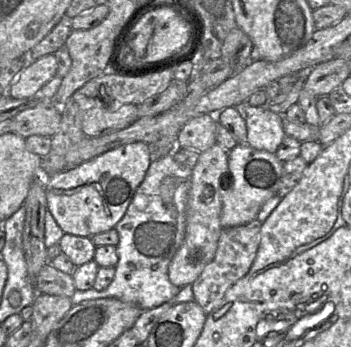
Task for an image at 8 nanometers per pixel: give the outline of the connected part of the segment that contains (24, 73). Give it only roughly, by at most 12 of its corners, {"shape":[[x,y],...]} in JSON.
{"shape":[[54,54],[30,60],[6,91],[31,99],[57,75]]}

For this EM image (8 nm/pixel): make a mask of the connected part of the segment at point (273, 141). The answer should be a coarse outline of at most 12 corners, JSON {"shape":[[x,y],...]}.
{"shape":[[247,109],[246,144],[276,153],[286,137],[283,115]]}

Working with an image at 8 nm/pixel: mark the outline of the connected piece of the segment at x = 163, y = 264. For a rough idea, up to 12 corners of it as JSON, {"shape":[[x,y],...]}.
{"shape":[[152,161],[115,226],[102,291],[146,311],[174,299],[169,265],[186,236],[192,168]]}

